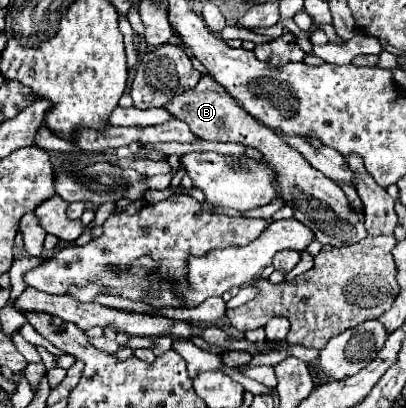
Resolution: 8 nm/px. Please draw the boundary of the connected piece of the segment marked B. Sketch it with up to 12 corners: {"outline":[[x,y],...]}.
{"outline":[[210,74],[164,108],[202,140],[260,150],[318,242],[356,244],[342,188]]}

